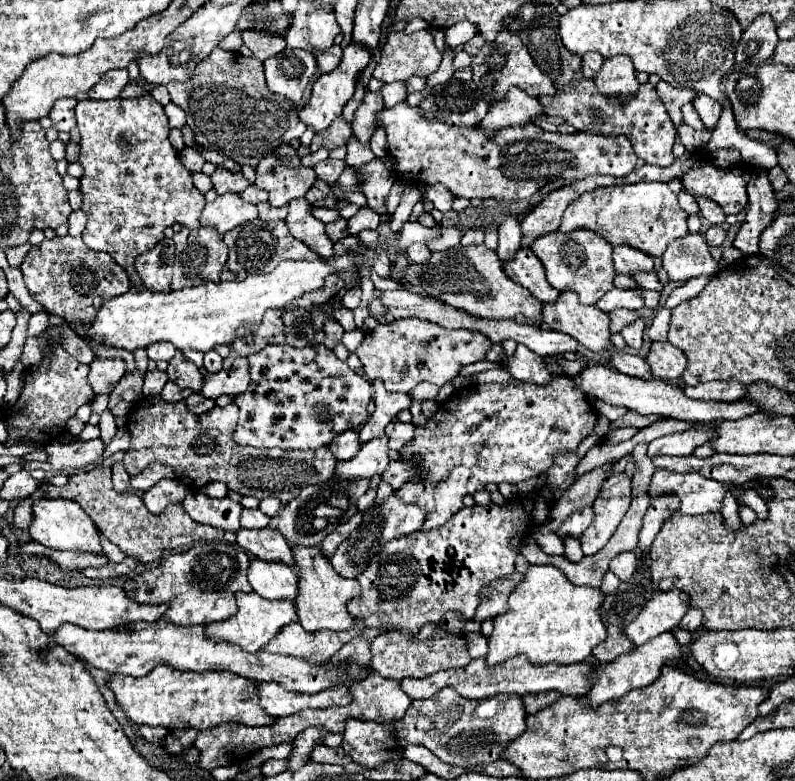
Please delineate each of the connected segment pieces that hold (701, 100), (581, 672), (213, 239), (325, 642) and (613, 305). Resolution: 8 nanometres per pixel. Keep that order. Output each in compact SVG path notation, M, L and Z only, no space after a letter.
M698 95L698 97L694 97L692 105L694 105L694 109L698 111L700 119L704 121L704 125L706 125L708 129L712 129L712 127L718 123L718 117L720 117L720 113L722 113L722 105L720 105L718 101L714 101L714 99L708 97L708 95Z
M510 657L508 661L502 661L500 665L488 667L484 659L472 659L470 665L462 669L448 669L438 671L424 679L404 679L400 685L404 693L408 693L410 699L426 699L438 693L442 687L456 689L464 699L488 699L496 697L500 693L540 693L540 691L560 691L562 695L574 695L580 697L588 691L588 669L592 669L590 663L572 663L572 665L532 665L526 657Z
M198 227L198 229L182 229L178 233L174 233L174 245L176 245L176 256L174 259L172 285L170 291L178 291L184 287L194 287L194 285L202 285L202 283L216 283L220 281L220 273L222 267L226 263L228 257L228 249L222 241L222 237L216 233L216 229L212 227Z
M356 619L352 629L348 631L320 631L320 633L308 633L300 623L290 623L268 645L264 645L262 651L292 655L308 661L326 661L362 631L364 621Z
M640 287L636 289L612 289L608 291L598 303L604 313L610 313L614 309L642 309L644 307L644 291Z

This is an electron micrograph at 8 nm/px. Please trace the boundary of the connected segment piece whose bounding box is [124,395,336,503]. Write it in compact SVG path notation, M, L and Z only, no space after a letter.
M160 395L140 397L132 401L128 411L128 431L132 435L130 447L124 455L124 467L128 475L138 475L148 463L160 461L176 471L178 481L184 481L188 489L198 491L212 481L222 481L228 489L240 495L252 495L258 499L278 497L282 503L290 503L300 495L300 489L308 485L324 483L336 469L336 457L328 447L316 451L284 451L284 449L256 449L242 447L232 441L232 429L236 427L238 407L234 403L226 407L212 407L210 411L196 415L186 409L184 401L168 403Z

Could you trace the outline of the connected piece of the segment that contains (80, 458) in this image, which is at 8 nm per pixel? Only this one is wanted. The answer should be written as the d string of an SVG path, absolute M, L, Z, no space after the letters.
M102 439L94 441L84 441L84 443L48 443L44 447L48 453L48 459L44 462L25 461L23 470L44 469L44 471L60 471L60 469L82 469L82 467L92 467L102 459L104 443Z

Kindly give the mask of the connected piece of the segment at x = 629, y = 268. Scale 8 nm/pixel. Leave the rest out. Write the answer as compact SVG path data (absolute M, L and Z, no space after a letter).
M618 245L614 247L614 269L616 273L622 275L630 275L630 273L644 273L644 271L652 271L652 257L646 255L644 251L630 247L630 245Z

